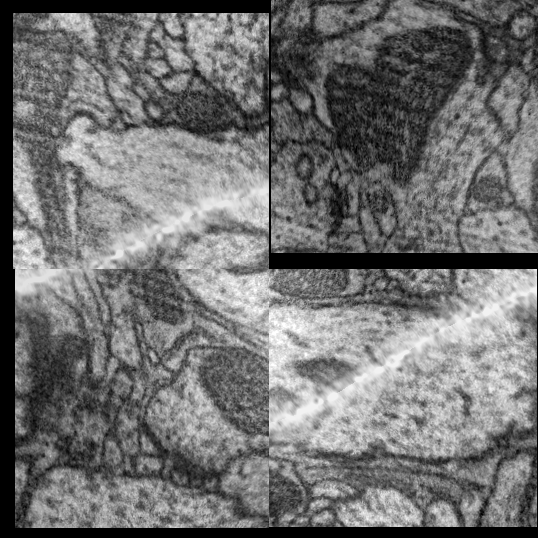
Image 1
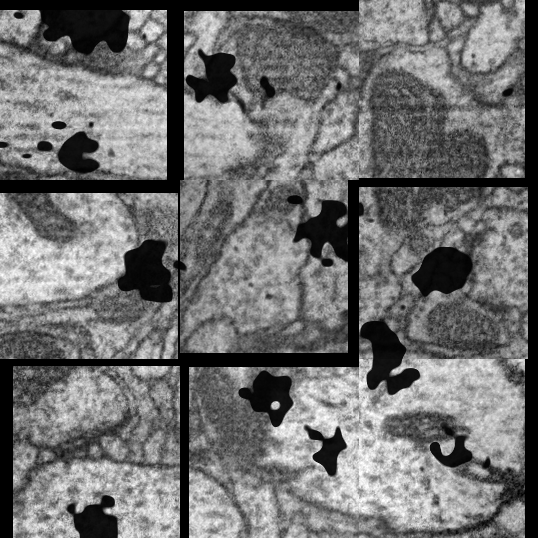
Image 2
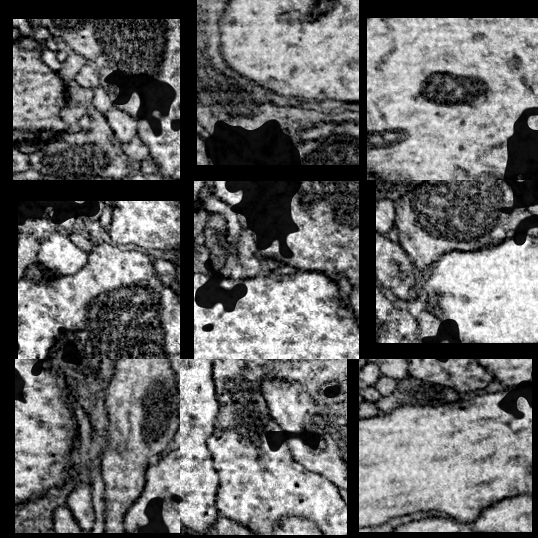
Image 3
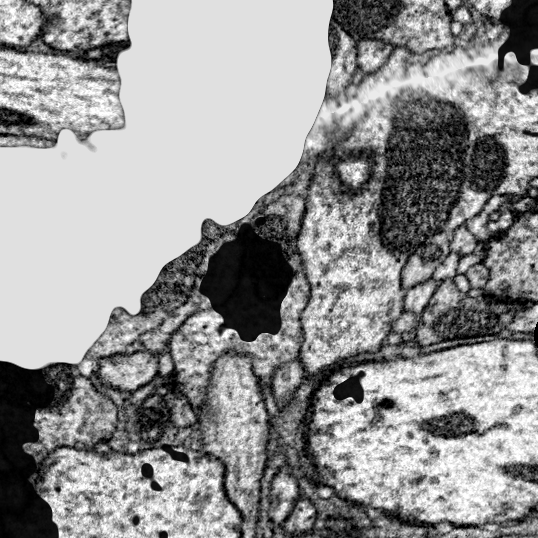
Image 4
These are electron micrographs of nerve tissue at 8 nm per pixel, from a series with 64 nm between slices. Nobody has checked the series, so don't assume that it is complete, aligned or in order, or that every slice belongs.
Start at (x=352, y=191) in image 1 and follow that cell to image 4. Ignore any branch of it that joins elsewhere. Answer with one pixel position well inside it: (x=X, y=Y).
(x=463, y=242)

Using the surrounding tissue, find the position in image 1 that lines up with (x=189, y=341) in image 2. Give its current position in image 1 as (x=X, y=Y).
(x=75, y=330)

